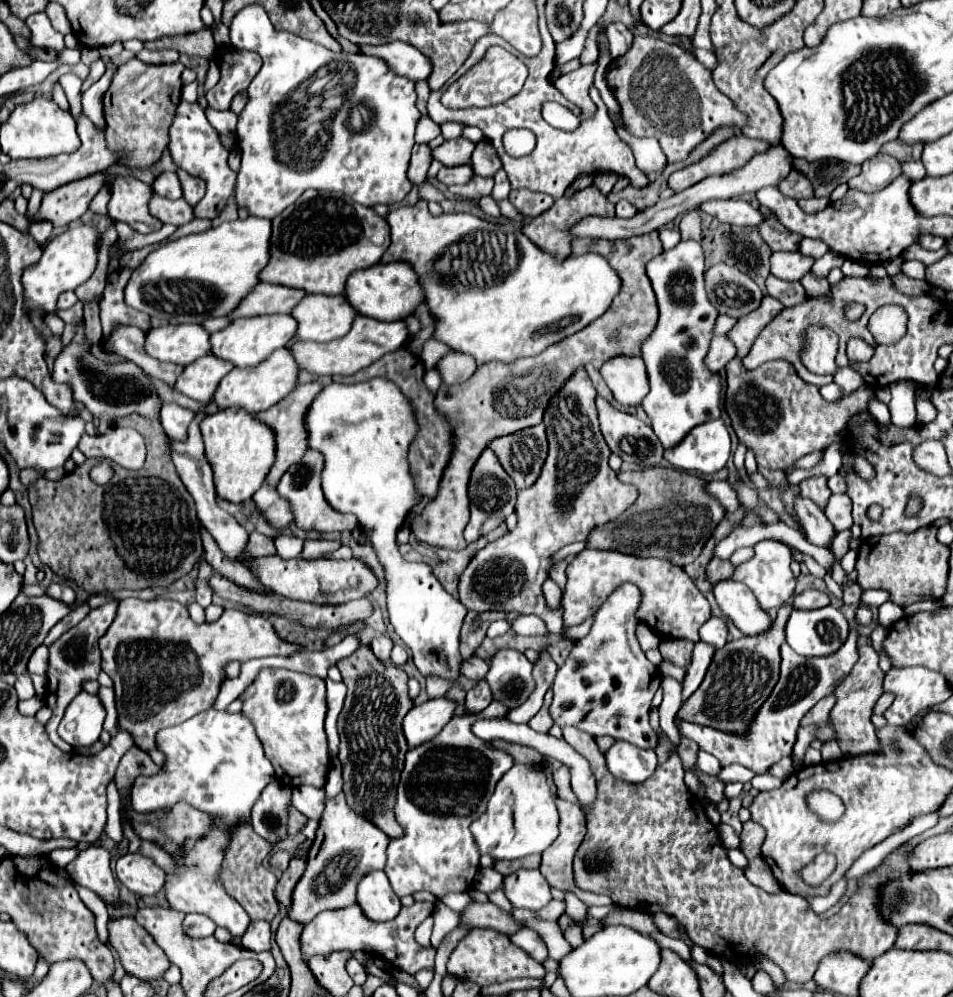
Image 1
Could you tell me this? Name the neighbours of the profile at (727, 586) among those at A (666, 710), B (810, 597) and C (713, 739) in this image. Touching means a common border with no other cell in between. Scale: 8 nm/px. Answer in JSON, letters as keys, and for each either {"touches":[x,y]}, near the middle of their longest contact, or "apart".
{"A":"apart","B":"apart","C":"apart"}

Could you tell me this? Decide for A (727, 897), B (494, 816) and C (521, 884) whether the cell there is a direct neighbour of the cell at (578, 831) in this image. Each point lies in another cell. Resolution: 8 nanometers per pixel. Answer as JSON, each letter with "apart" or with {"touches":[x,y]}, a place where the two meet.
{"A":{"touches":[572,866]},"B":{"touches":[558,826]},"C":{"touches":[545,877]}}

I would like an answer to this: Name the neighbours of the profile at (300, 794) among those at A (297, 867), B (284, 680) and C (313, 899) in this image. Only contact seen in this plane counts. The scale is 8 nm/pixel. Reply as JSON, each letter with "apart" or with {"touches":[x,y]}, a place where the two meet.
{"A":"apart","B":{"touches":[308,785]},"C":{"touches":[322,812]}}

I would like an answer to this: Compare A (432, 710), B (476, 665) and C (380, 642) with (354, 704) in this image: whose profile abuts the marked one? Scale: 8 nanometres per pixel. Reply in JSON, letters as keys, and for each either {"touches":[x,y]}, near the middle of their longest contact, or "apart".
{"A":{"touches":[402,728]},"B":"apart","C":{"touches":[376,656]}}

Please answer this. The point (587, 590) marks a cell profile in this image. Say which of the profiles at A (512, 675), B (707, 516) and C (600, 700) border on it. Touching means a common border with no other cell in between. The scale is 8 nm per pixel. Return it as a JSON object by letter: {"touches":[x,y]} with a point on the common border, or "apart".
{"A":"apart","B":{"touches":[636,555]},"C":{"touches":[615,589]}}

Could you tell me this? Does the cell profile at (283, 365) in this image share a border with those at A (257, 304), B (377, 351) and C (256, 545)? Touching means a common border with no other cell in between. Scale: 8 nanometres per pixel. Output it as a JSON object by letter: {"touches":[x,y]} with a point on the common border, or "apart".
{"A":"apart","B":{"touches":[294,359]},"C":"apart"}

